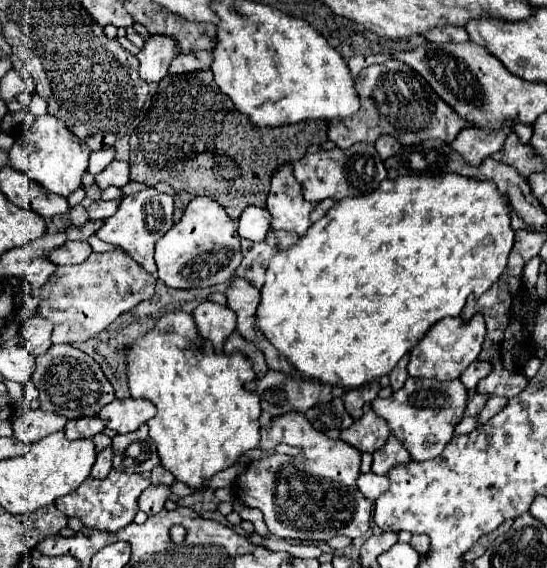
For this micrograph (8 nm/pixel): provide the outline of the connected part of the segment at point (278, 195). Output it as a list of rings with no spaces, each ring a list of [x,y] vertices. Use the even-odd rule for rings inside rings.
[[[282,166],[280,170],[276,170],[266,208],[272,216],[272,230],[288,230],[304,236],[306,230],[312,226],[310,212],[314,206],[304,200],[300,184],[292,174],[292,166]]]

